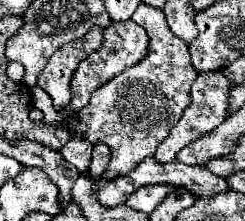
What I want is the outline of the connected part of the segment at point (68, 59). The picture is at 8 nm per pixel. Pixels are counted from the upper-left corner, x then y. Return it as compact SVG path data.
M102 28L90 30L86 38L70 42L50 58L50 62L38 74L38 86L50 94L56 110L64 110L70 104L70 80L84 58L102 46Z

